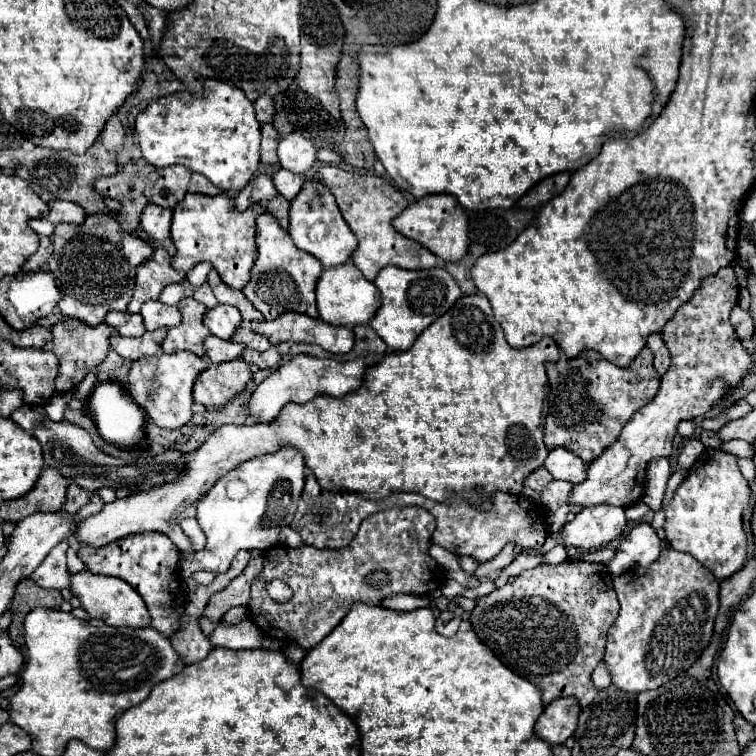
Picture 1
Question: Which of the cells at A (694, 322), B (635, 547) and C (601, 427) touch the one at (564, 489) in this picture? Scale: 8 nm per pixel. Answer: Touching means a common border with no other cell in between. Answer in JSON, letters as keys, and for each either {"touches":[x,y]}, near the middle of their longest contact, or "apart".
{"A":{"touches":[570,494]},"B":"apart","C":"apart"}

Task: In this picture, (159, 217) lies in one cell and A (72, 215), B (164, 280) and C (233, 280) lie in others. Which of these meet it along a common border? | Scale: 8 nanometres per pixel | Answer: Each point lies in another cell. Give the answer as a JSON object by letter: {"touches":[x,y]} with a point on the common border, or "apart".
{"A":"apart","B":{"touches":[166,251]},"C":{"touches":[170,233]}}

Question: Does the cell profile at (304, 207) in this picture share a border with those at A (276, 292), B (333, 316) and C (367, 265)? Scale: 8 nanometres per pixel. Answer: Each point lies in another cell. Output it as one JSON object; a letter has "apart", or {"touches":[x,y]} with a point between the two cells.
{"A":{"touches":[304,250]},"B":{"touches":[336,265]},"C":{"touches":[340,213]}}

